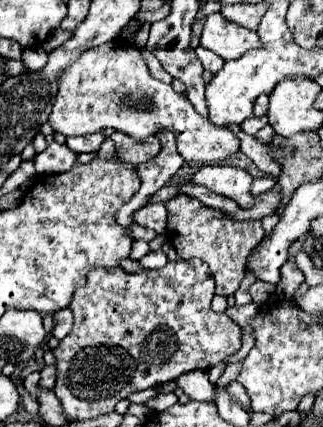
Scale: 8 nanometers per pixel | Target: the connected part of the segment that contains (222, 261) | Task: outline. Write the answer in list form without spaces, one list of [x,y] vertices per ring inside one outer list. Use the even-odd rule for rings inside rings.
[[[177,194],[175,198],[167,200],[165,206],[169,212],[165,238],[177,250],[179,260],[199,258],[207,262],[217,284],[217,294],[233,294],[245,278],[245,264],[247,256],[251,254],[251,248],[255,248],[255,244],[259,244],[263,238],[261,220],[231,220],[223,216],[223,212],[211,210],[205,204],[199,204],[199,200],[185,194]]]

